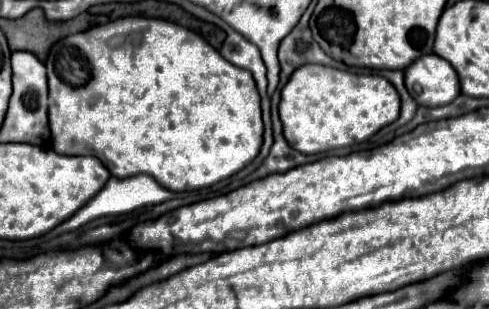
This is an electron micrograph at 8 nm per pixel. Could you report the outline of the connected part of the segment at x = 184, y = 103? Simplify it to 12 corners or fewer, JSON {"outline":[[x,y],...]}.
{"outline":[[122,17],[48,55],[56,153],[172,191],[262,147],[252,73]]}

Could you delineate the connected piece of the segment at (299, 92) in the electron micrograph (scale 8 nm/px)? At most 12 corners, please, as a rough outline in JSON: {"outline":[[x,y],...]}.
{"outline":[[298,67],[282,89],[300,153],[368,141],[400,115],[380,75]]}

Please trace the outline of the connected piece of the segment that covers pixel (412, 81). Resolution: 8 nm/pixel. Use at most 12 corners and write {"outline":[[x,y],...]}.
{"outline":[[428,55],[406,69],[418,105],[440,107],[460,95],[448,61]]}

